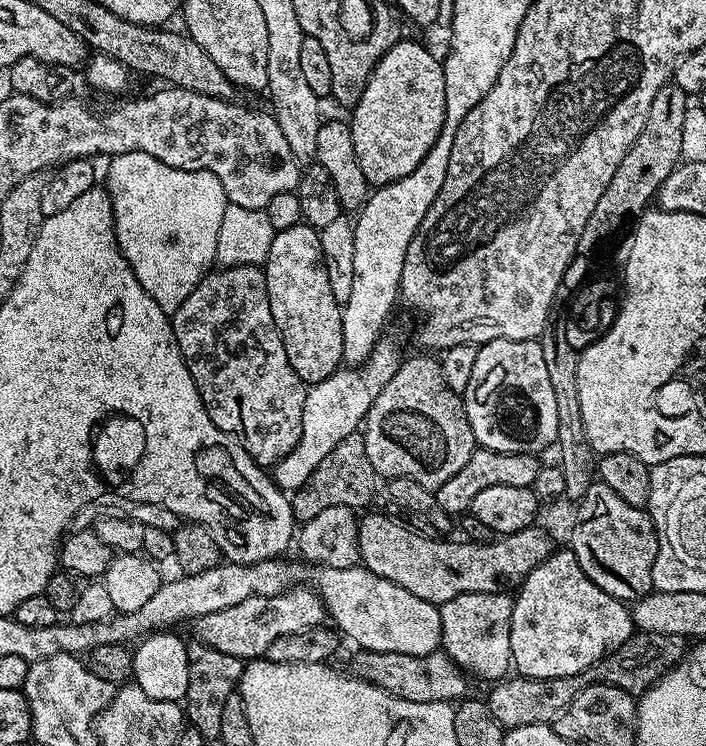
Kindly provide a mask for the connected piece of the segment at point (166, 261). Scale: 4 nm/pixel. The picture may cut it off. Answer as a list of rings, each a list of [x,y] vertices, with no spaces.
[[[127,152],[111,157],[109,164],[112,165],[108,168],[106,191],[112,203],[112,224],[116,228],[120,253],[126,258],[130,270],[134,270],[142,290],[146,290],[164,312],[174,313],[186,298],[190,298],[190,290],[194,290],[216,264],[222,214],[229,206],[228,195],[222,190],[222,182],[207,170],[178,170],[145,152]]]

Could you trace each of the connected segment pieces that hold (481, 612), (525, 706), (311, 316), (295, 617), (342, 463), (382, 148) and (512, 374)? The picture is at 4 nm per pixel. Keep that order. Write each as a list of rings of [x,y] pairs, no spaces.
[[[501,590],[458,594],[450,598],[450,602],[439,605],[442,651],[463,668],[469,677],[481,676],[487,682],[496,682],[507,677],[513,667],[510,650],[513,597],[506,593],[507,591]]]
[[[637,631],[625,644],[618,646],[618,650],[614,650],[585,672],[566,678],[530,678],[516,674],[493,683],[492,693],[486,696],[486,701],[490,714],[504,730],[518,726],[551,724],[566,706],[570,706],[577,692],[586,690],[586,686],[609,684],[633,694],[642,694],[672,671],[672,667],[680,663],[680,659],[685,655],[685,637]]]
[[[301,222],[290,226],[290,230],[275,233],[268,241],[268,258],[262,267],[270,298],[270,314],[274,314],[274,326],[278,326],[294,374],[309,386],[330,378],[342,364],[344,314],[330,290],[319,231]]]
[[[293,586],[288,591],[273,596],[251,596],[246,598],[246,602],[238,602],[238,606],[226,606],[224,610],[214,610],[212,614],[199,617],[194,624],[197,634],[200,635],[197,637],[211,648],[222,650],[222,654],[237,656],[245,662],[263,657],[267,653],[270,642],[275,642],[277,638],[286,638],[286,634],[298,634],[308,628],[321,627],[325,623],[324,601],[311,587],[300,587],[304,586]]]
[[[354,431],[342,438],[342,442],[338,442],[338,446],[334,446],[334,450],[330,450],[330,454],[322,458],[322,462],[318,462],[318,470],[314,470],[310,478],[306,478],[301,488],[291,493],[292,515],[297,521],[303,522],[322,514],[322,510],[327,510],[330,506],[346,506],[353,510],[367,509],[367,504],[376,496],[376,480],[378,481],[378,473],[366,454],[363,435]]]
[[[401,38],[374,66],[366,90],[362,90],[362,98],[358,98],[350,116],[354,154],[358,154],[358,166],[362,166],[369,185],[398,182],[398,178],[413,175],[419,169],[416,167],[431,154],[432,147],[441,143],[440,131],[446,118],[446,78],[441,57],[416,40]]]
[[[539,339],[534,340],[495,340],[479,345],[474,358],[474,370],[470,382],[462,394],[466,418],[481,448],[499,452],[530,452],[540,454],[543,448],[550,449],[556,444],[558,434],[557,400],[553,387],[546,376],[545,359]]]

